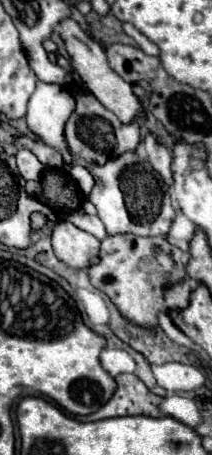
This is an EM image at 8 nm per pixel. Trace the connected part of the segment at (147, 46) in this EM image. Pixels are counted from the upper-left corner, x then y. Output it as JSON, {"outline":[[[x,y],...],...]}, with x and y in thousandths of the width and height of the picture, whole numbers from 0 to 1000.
{"outline":[[[590,51],[590,68],[599,68],[599,77],[618,77],[637,92],[656,97],[656,103],[670,112],[679,112],[693,121],[750,121],[750,103],[722,95],[722,90],[703,90],[693,81],[684,81],[670,73],[656,73],[627,55],[608,55],[608,51]]]}

